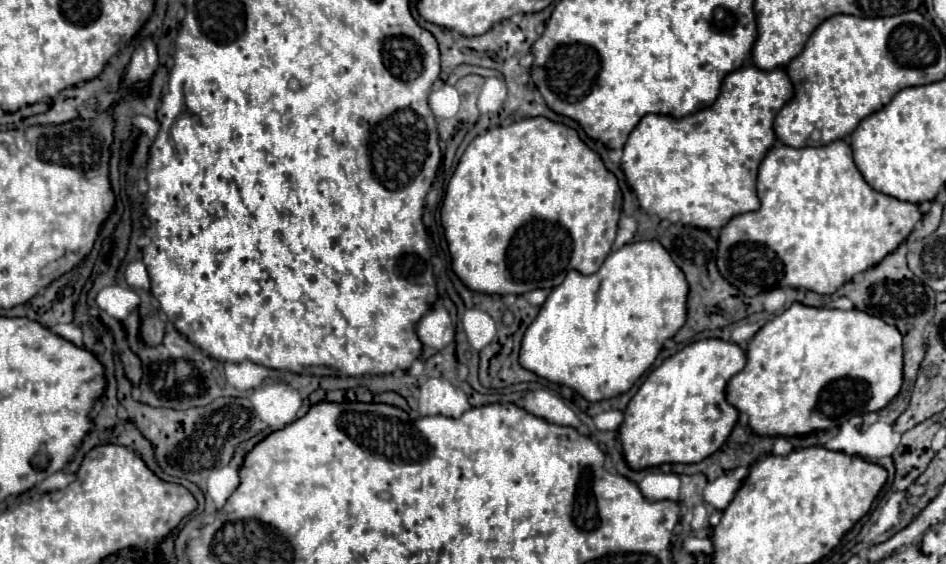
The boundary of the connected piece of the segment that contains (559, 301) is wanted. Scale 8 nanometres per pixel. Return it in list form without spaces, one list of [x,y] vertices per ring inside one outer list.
[[[659,240],[627,244],[611,252],[597,274],[585,276],[577,270],[567,272],[565,280],[547,296],[537,318],[527,328],[519,362],[549,382],[573,388],[589,402],[619,396],[649,370],[665,340],[683,328],[687,320],[687,296],[687,278]]]

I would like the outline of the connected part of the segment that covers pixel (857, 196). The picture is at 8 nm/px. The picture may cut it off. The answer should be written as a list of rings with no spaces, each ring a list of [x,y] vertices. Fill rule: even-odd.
[[[843,140],[819,148],[773,146],[759,166],[757,194],[761,198],[761,208],[731,218],[721,230],[717,252],[717,268],[723,278],[747,296],[787,286],[833,294],[855,274],[865,272],[891,254],[921,220],[917,204],[881,194],[863,180],[853,162],[851,148]]]

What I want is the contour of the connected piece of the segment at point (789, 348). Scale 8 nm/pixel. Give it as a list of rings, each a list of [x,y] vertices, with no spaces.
[[[791,304],[783,314],[775,316],[773,320],[769,320],[749,342],[747,346],[747,366],[737,372],[727,386],[727,402],[733,404],[739,412],[745,412],[749,416],[749,426],[753,428],[753,432],[761,434],[761,436],[801,436],[801,434],[809,434],[815,430],[829,430],[835,426],[841,426],[843,422],[847,422],[851,416],[863,416],[865,412],[877,412],[881,408],[885,408],[901,390],[903,386],[903,336],[901,332],[883,322],[877,316],[871,316],[863,310],[837,310],[837,308],[809,308],[803,304]]]

